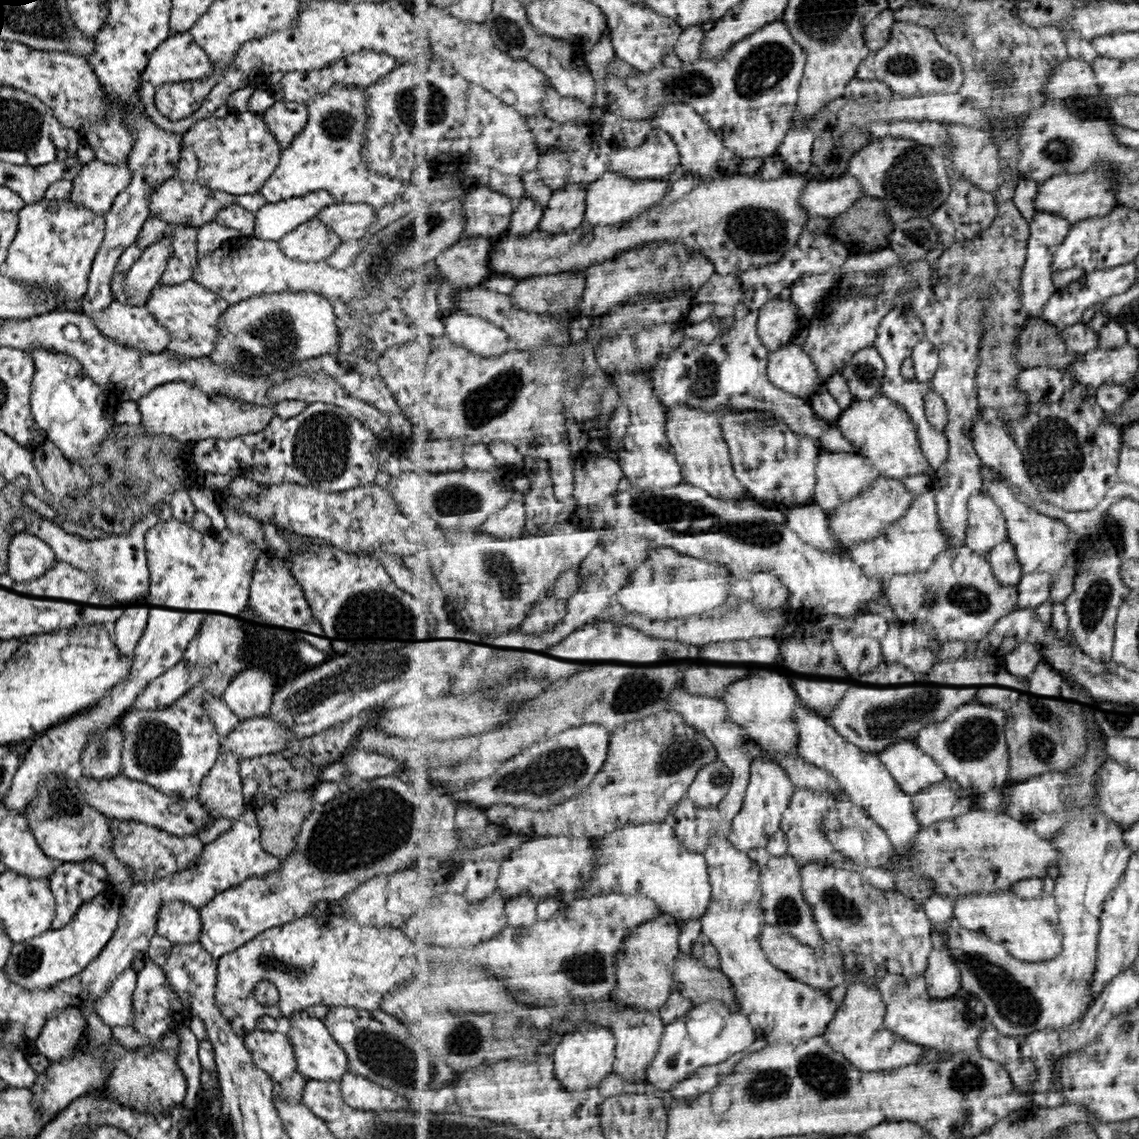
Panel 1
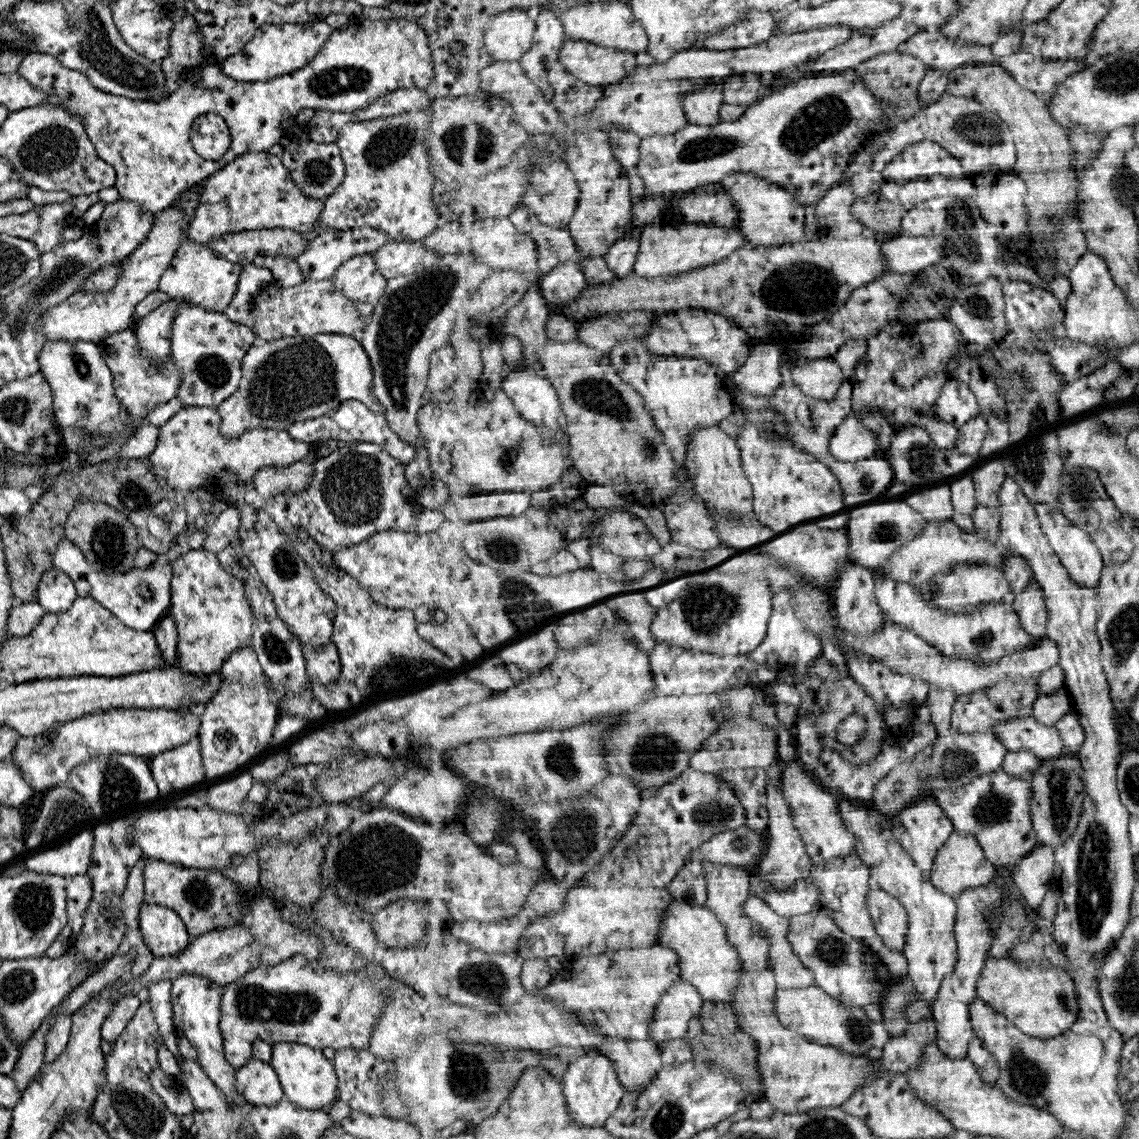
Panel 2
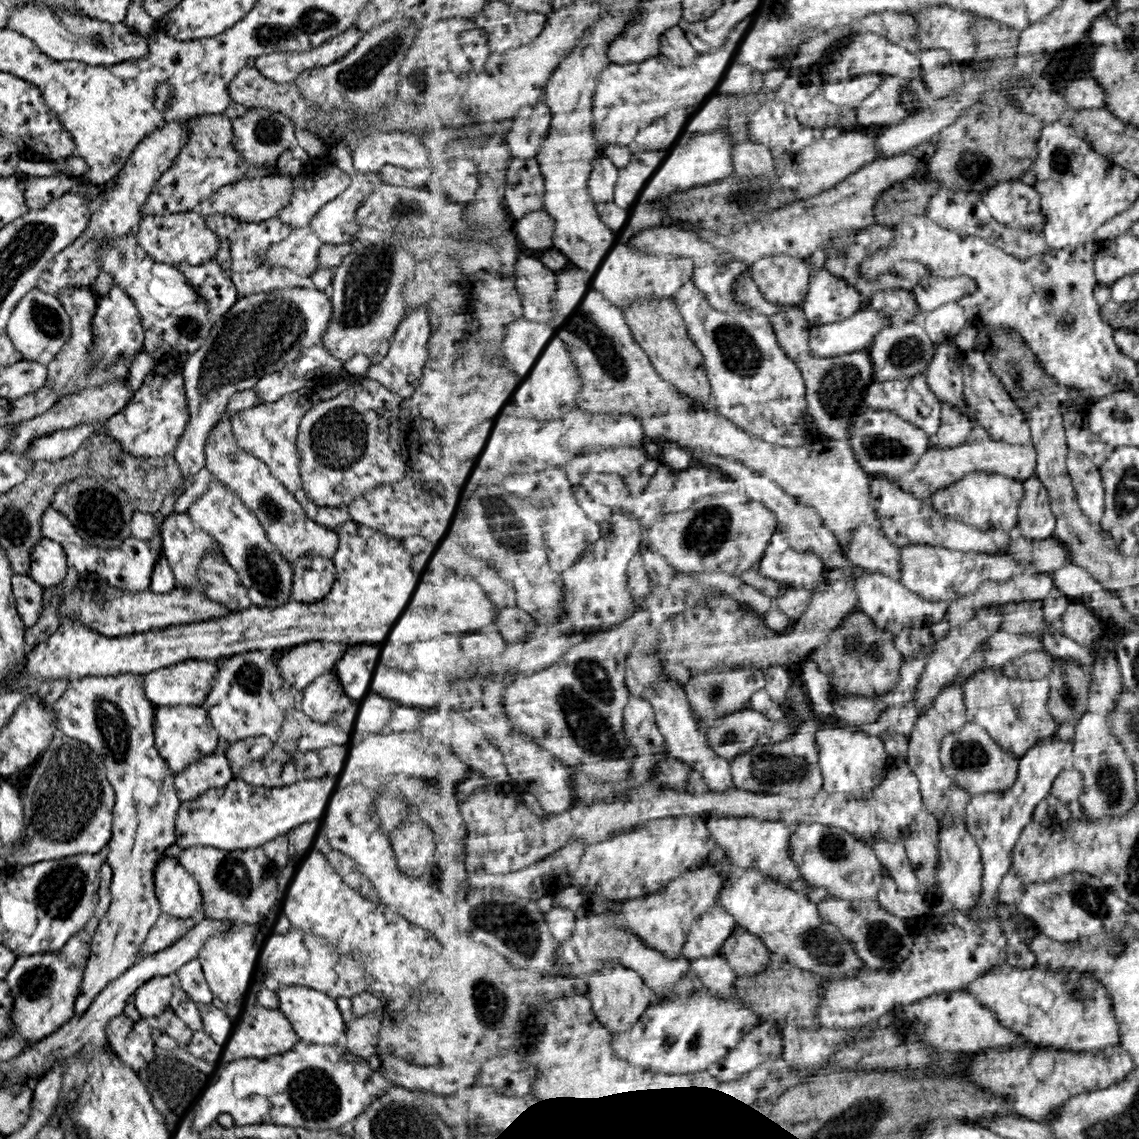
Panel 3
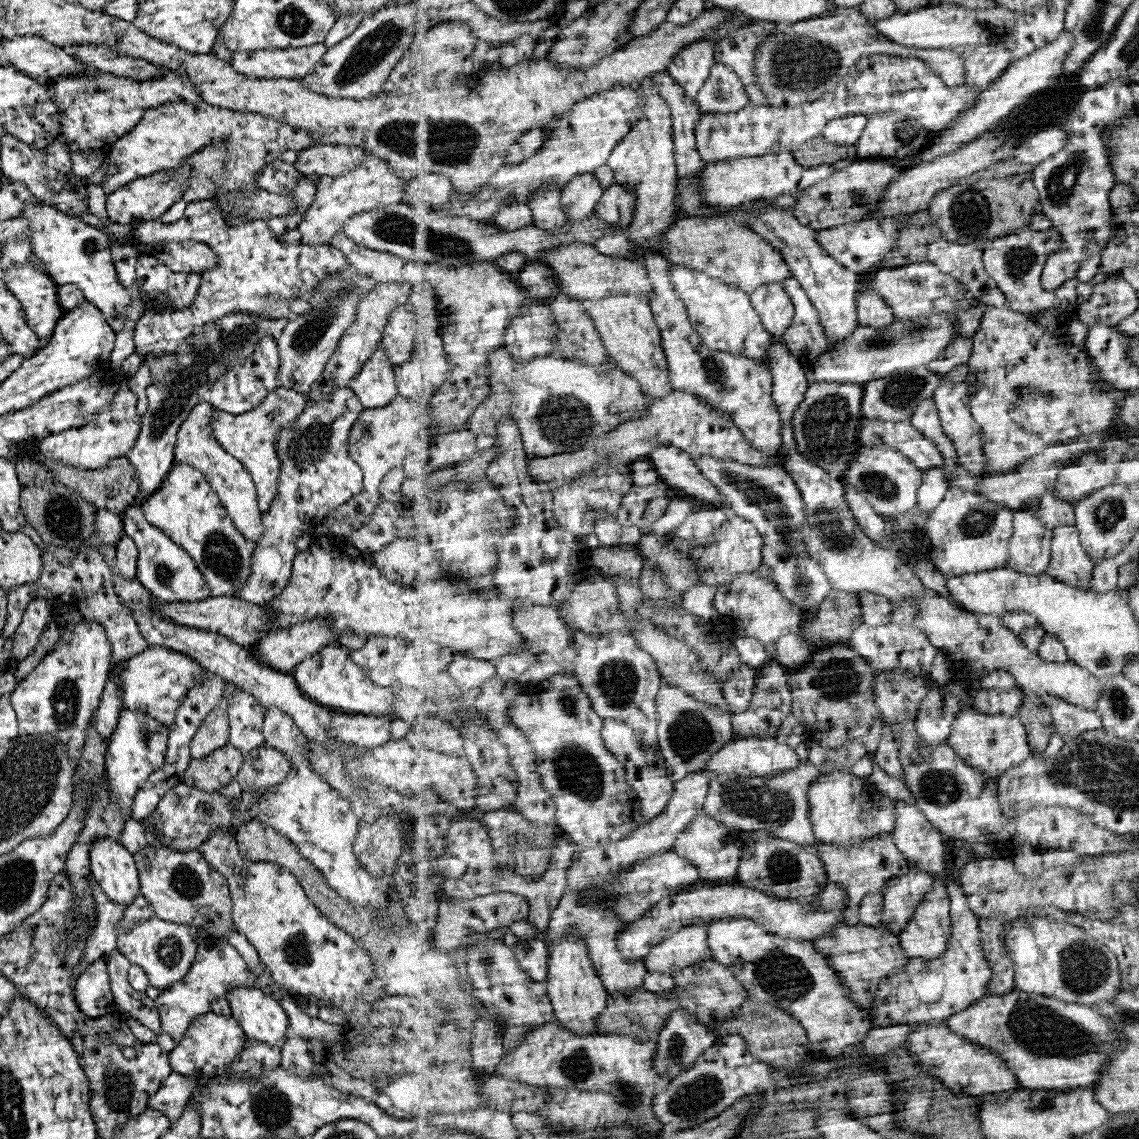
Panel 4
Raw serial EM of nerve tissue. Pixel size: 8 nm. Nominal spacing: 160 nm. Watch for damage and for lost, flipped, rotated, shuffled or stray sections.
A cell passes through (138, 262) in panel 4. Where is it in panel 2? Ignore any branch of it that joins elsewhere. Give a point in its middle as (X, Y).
(251, 278)

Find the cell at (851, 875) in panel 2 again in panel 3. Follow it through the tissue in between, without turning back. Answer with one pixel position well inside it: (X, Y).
(896, 858)

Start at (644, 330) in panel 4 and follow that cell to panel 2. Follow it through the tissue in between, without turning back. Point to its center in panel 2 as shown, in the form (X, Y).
(713, 457)

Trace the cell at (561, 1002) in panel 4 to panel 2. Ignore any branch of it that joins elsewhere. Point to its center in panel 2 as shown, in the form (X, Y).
(594, 1093)

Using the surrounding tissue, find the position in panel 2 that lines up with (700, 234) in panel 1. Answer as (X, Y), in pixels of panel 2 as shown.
(744, 291)

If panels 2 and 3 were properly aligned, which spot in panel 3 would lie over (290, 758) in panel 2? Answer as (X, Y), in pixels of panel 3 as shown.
(317, 733)

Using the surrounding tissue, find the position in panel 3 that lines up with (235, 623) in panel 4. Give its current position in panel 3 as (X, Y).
(270, 619)

